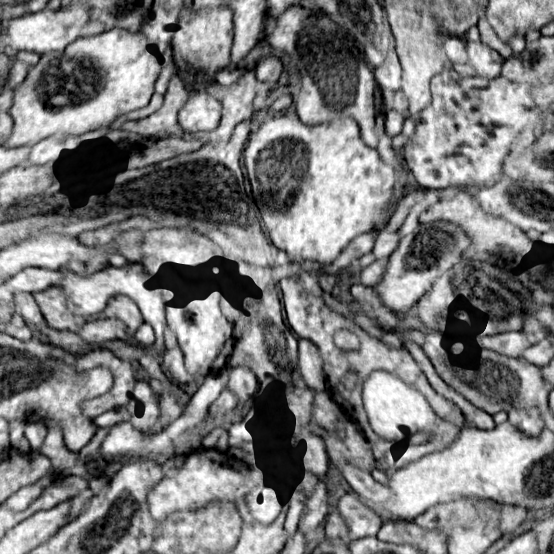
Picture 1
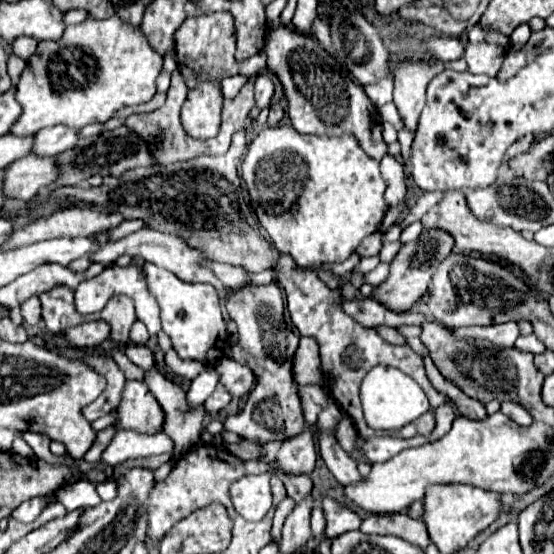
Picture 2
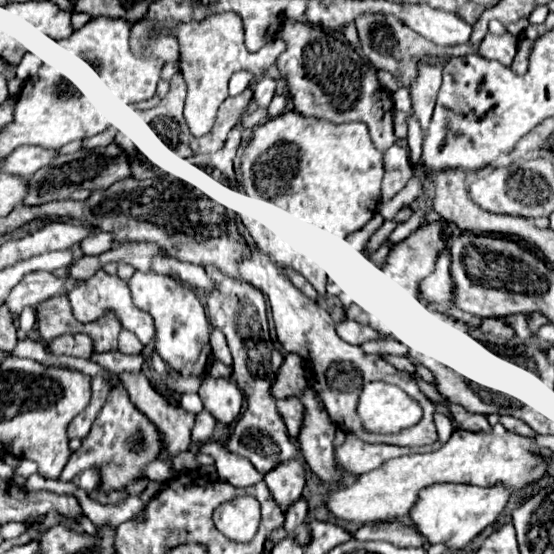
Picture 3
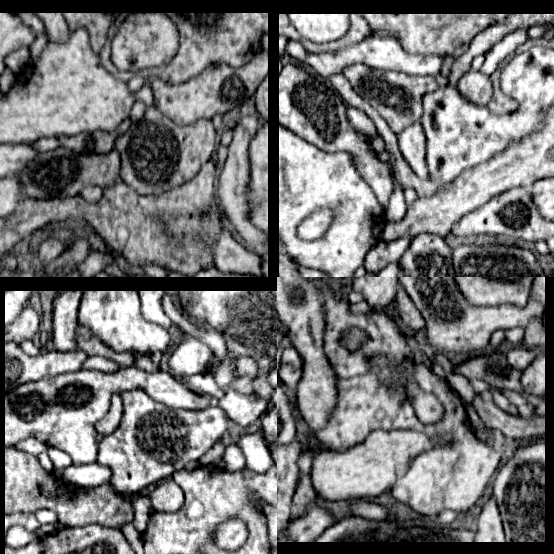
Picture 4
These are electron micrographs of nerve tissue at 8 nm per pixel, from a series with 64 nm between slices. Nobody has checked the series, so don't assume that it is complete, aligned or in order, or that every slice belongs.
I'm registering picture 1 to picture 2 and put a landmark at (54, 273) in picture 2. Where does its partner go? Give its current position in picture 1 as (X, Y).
(45, 275)

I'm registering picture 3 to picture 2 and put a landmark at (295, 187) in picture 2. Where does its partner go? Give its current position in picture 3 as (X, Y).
(290, 177)

